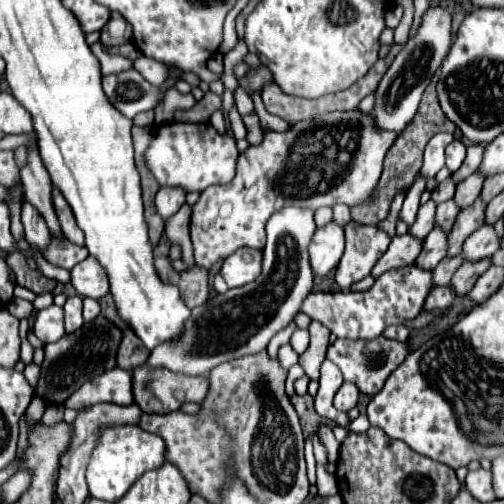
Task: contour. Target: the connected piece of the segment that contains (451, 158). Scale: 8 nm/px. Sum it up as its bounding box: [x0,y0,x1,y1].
[447,138,467,172]

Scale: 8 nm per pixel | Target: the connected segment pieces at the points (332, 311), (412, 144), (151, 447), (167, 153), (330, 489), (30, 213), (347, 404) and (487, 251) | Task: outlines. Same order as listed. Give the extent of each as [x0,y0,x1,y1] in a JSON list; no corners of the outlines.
[[301,264,433,340],[351,80,455,224],[87,426,165,502],[145,122,237,192],[313,436,339,496],[21,202,49,252],[335,382,359,412],[461,222,499,260]]

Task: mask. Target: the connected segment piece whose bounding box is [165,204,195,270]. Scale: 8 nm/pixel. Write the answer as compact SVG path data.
M183 204L179 212L175 212L171 218L165 220L165 236L169 244L177 244L181 248L181 260L187 264L187 270L195 266L193 260L193 248L189 240L189 220L191 220L191 206Z

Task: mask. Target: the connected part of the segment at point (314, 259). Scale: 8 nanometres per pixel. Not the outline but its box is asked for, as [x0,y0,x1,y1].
[309,222,345,276]

